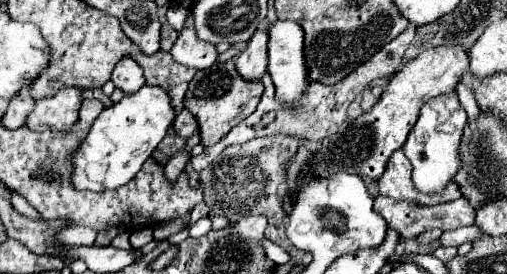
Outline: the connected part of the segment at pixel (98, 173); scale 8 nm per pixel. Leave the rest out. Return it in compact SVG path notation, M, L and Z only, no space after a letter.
M143 85L139 93L125 95L119 103L107 107L95 119L87 139L81 143L79 151L73 157L75 187L89 191L105 191L127 185L137 175L141 165L151 157L153 149L161 143L173 121L173 103L169 101L169 93L165 93L165 89L161 89L159 85Z

